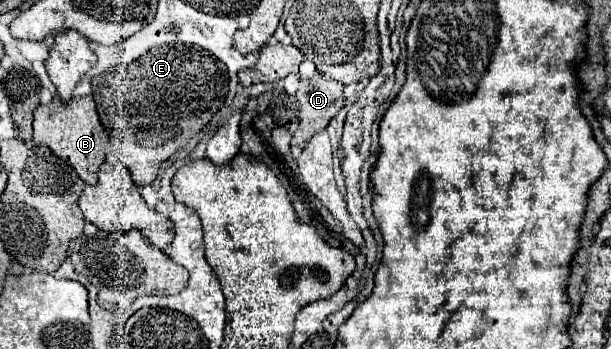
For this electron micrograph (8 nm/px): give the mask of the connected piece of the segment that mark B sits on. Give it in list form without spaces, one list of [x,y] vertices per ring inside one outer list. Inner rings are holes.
[[[82,96],[82,98],[72,98],[70,102],[54,100],[50,104],[40,104],[34,110],[34,144],[44,144],[48,146],[58,158],[66,160],[72,164],[72,168],[78,172],[78,176],[86,184],[96,184],[98,182],[98,166],[104,162],[108,150],[110,150],[110,136],[102,128],[94,98],[92,96]]]

